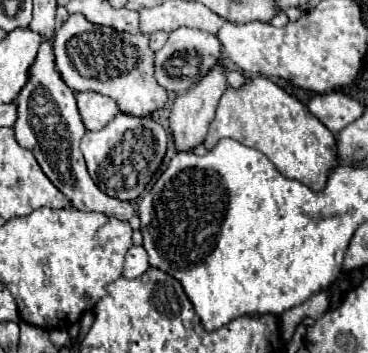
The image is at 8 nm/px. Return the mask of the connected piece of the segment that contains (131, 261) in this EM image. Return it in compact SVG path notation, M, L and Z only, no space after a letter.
M131 247L125 255L125 267L123 267L123 277L127 279L135 279L141 277L145 271L149 269L149 261L147 261L147 253L143 247Z

